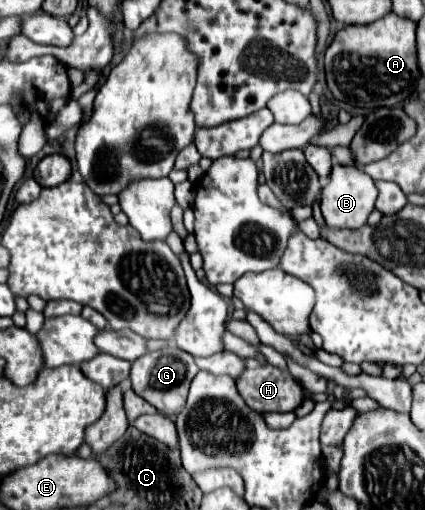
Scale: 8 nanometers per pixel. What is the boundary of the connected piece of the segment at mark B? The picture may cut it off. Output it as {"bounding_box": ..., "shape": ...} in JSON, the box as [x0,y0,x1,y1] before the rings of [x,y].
{"bounding_box":[319,164,377,228],"shape":[[[337,164],[333,166],[329,174],[327,186],[323,186],[319,206],[321,206],[321,214],[329,228],[361,228],[363,224],[367,224],[367,218],[375,206],[375,198],[377,198],[377,188],[371,176],[367,176],[357,166]]]}

